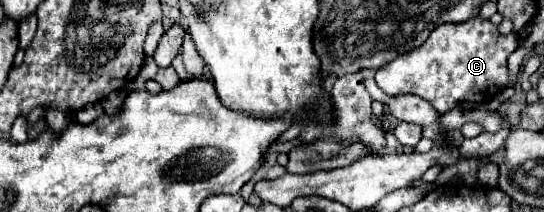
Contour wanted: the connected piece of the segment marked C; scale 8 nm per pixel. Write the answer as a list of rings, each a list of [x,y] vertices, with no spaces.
[[[472,17],[466,23],[444,23],[432,31],[424,45],[380,67],[374,79],[388,95],[412,93],[434,101],[436,113],[444,115],[460,103],[490,101],[500,89],[514,85],[508,77],[508,55],[518,47],[518,39],[518,33],[500,35],[498,27],[482,17]]]

